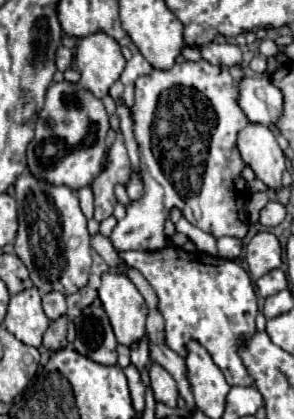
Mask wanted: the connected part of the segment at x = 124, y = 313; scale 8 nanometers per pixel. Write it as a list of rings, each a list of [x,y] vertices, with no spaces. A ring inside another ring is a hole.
[[[106,272],[98,296],[112,322],[118,344],[132,346],[146,336],[148,306],[128,276]]]

